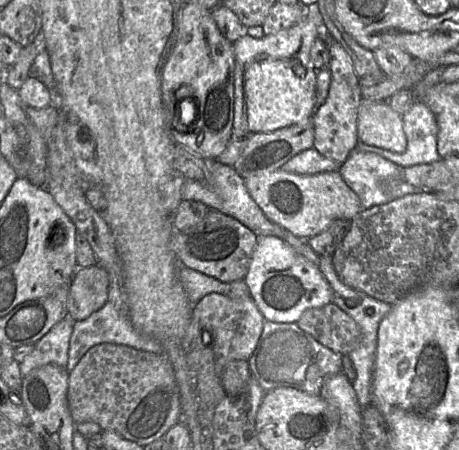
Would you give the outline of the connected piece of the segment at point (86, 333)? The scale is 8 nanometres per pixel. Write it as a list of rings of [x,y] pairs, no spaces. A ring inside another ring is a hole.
[[[107,300],[101,309],[92,313],[88,318],[75,321],[70,337],[68,362],[65,367],[67,371],[70,373],[89,349],[101,343],[122,344],[138,350],[163,353],[163,346],[156,339],[140,333],[132,324],[128,314],[119,313]]]

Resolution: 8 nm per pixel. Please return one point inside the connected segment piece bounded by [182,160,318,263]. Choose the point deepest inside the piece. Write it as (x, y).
(223, 189)

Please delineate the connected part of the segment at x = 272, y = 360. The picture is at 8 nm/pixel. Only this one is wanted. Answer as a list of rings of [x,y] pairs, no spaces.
[[[266,320],[248,364],[251,377],[265,392],[279,387],[291,387],[306,394],[320,395],[325,380],[343,372],[342,355],[320,344],[297,323],[275,323]]]

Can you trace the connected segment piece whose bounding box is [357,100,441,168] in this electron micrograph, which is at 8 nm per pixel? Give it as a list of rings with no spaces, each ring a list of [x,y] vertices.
[[[417,100],[409,111],[402,115],[407,146],[402,153],[376,146],[358,143],[357,148],[374,152],[393,163],[407,168],[418,164],[430,164],[441,159],[437,151],[438,125],[430,108]]]

